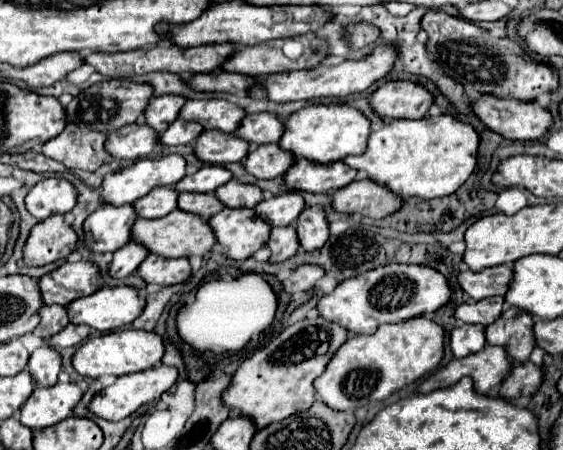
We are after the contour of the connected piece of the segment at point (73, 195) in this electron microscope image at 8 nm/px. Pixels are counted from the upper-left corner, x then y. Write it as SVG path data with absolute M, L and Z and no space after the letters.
M43 179L39 181L25 197L25 205L29 213L37 219L43 221L55 213L67 213L75 207L77 203L77 189L67 181L67 179Z

